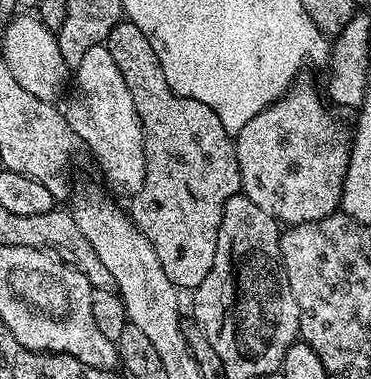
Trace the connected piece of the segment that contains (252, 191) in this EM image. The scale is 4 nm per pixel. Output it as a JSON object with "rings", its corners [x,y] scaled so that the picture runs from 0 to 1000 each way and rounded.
{"rings":[[[784,222],[741,274],[722,277],[663,325],[658,343],[636,354],[631,375],[636,427],[647,438],[650,515],[679,522],[701,554],[722,554],[722,565],[771,596],[898,570],[922,536],[949,359],[938,338],[933,348],[930,332],[887,296],[892,288],[871,245],[860,235],[857,243],[836,222]]]}

